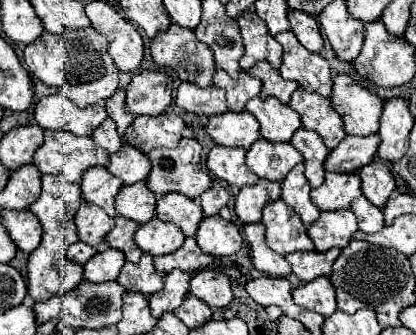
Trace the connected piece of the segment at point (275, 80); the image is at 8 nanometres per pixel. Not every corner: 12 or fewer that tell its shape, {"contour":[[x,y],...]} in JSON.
{"contour":[[268,61],[248,69],[252,77],[262,79],[260,97],[276,97],[288,103],[298,87],[286,81]]}

